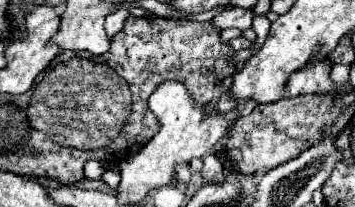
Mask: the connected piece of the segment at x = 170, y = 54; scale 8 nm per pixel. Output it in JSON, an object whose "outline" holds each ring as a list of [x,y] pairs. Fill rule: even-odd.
{"outline":[[[134,17],[126,19],[126,27],[112,39],[110,51],[98,57],[98,63],[110,63],[126,83],[130,83],[130,91],[134,91],[134,103],[142,99],[142,143],[150,141],[152,135],[160,129],[156,117],[148,111],[148,97],[162,81],[178,81],[184,83],[198,105],[206,105],[212,99],[214,85],[220,79],[226,79],[236,73],[236,65],[232,57],[236,51],[230,43],[220,39],[220,29],[212,23],[204,21],[188,21],[188,19],[162,19],[162,17]]]}

